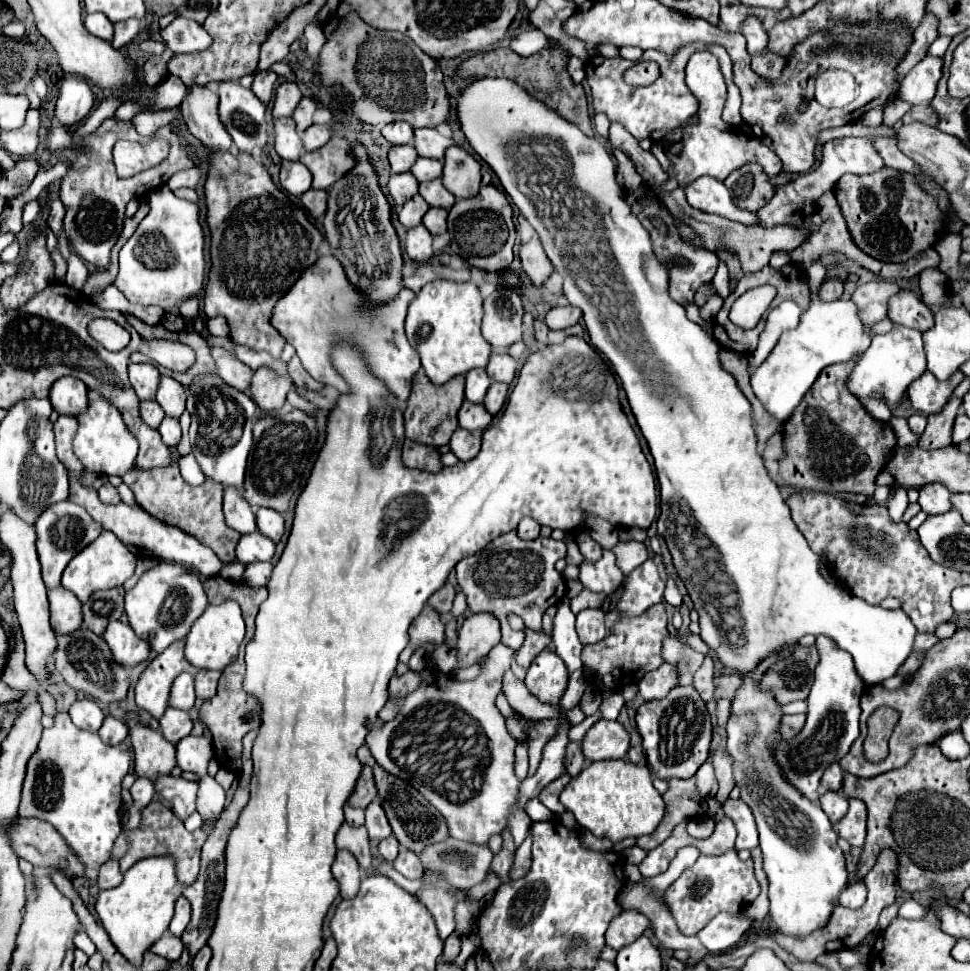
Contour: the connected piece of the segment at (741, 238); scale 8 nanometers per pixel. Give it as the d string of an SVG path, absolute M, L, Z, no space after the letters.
M681 189L673 191L673 193L657 193L659 199L667 205L667 209L673 213L673 215L679 215L679 219L687 221L687 225L695 227L695 231L699 235L703 235L703 241L705 245L709 245L709 249L713 249L711 245L717 245L717 243L725 243L729 247L735 247L737 253L739 253L739 261L741 261L741 267L743 267L743 273L757 273L761 271L767 263L769 263L769 257L773 253L773 249L787 249L785 245L789 245L789 251L793 251L795 247L799 247L805 239L807 239L807 231L803 229L795 229L795 227L773 227L773 229L759 229L759 227L747 227L743 223L735 223L735 221L725 221L721 219L719 215L709 215L709 213L703 213L703 211L697 211L693 209L687 199L685 199L685 193Z

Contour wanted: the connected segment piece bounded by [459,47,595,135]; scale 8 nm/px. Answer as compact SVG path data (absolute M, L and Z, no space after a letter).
M559 47L535 53L531 57L519 57L515 51L511 49L493 49L489 53L479 53L475 57L469 57L461 63L459 73L469 77L469 75L477 75L477 77L507 77L517 81L521 87L525 87L529 91L529 95L537 97L539 101L543 101L547 107L555 109L561 117L565 117L567 121L579 125L587 135L593 135L593 123L589 119L587 113L587 97L581 85L575 85L569 77L569 73L565 71L565 65L569 61L569 55L565 51L561 51Z

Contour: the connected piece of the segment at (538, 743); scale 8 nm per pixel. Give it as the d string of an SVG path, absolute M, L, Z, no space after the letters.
M559 719L535 721L535 731L531 731L531 739L527 743L527 747L529 747L529 775L533 775L537 771L543 747L547 741L551 741L551 737L557 735L559 723L561 723Z

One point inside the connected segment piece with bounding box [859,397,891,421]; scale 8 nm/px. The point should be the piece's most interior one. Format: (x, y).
(876, 407)

